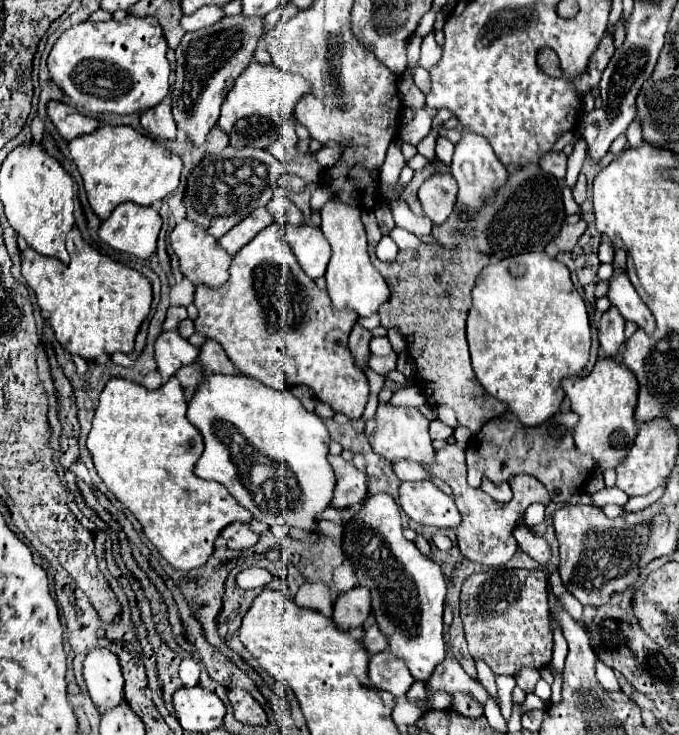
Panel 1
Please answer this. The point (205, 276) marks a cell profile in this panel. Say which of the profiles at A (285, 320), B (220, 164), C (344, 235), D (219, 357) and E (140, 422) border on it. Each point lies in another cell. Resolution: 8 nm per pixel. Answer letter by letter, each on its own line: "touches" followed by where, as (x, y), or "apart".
A: touches (221, 284)
B: touches (202, 227)
C: apart
D: apart
E: apart

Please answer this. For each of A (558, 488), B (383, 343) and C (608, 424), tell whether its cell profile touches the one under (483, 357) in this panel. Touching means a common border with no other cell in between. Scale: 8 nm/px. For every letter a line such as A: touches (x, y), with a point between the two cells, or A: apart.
A: touches (530, 425)
B: apart
C: touches (565, 378)

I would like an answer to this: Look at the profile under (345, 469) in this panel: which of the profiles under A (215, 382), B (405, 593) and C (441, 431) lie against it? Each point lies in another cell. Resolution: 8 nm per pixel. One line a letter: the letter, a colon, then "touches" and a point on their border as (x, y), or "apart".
A: touches (334, 478)
B: touches (355, 504)
C: apart

